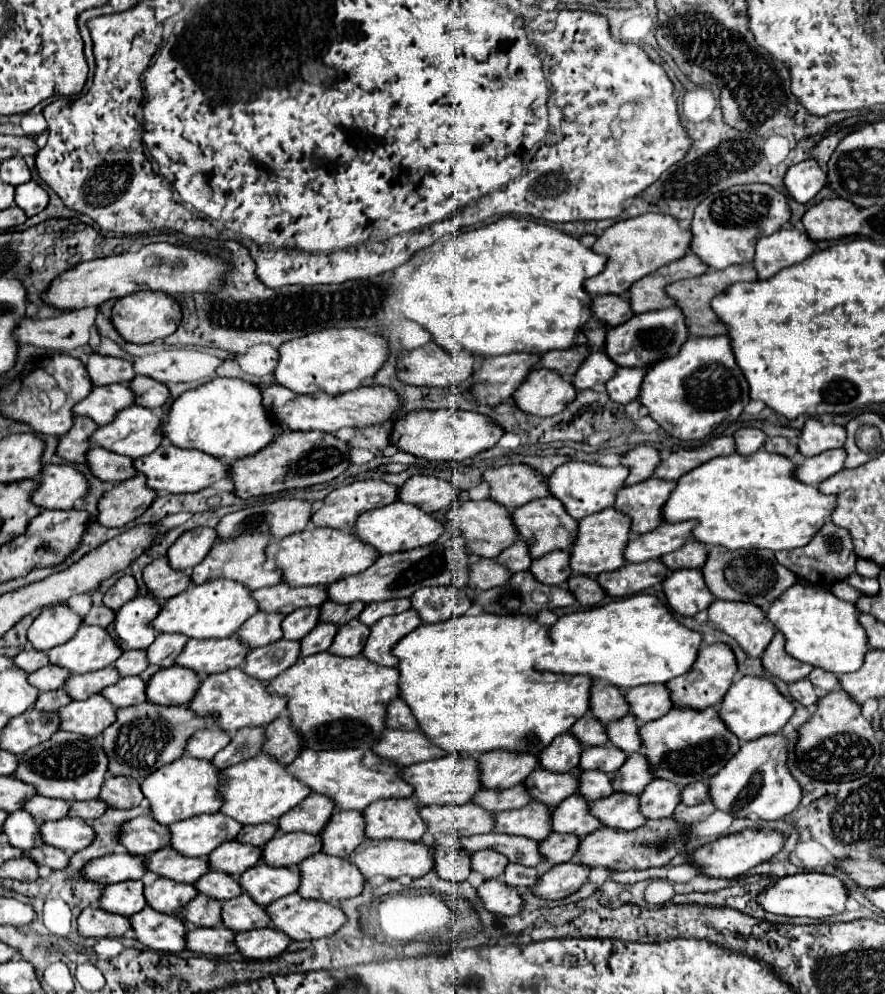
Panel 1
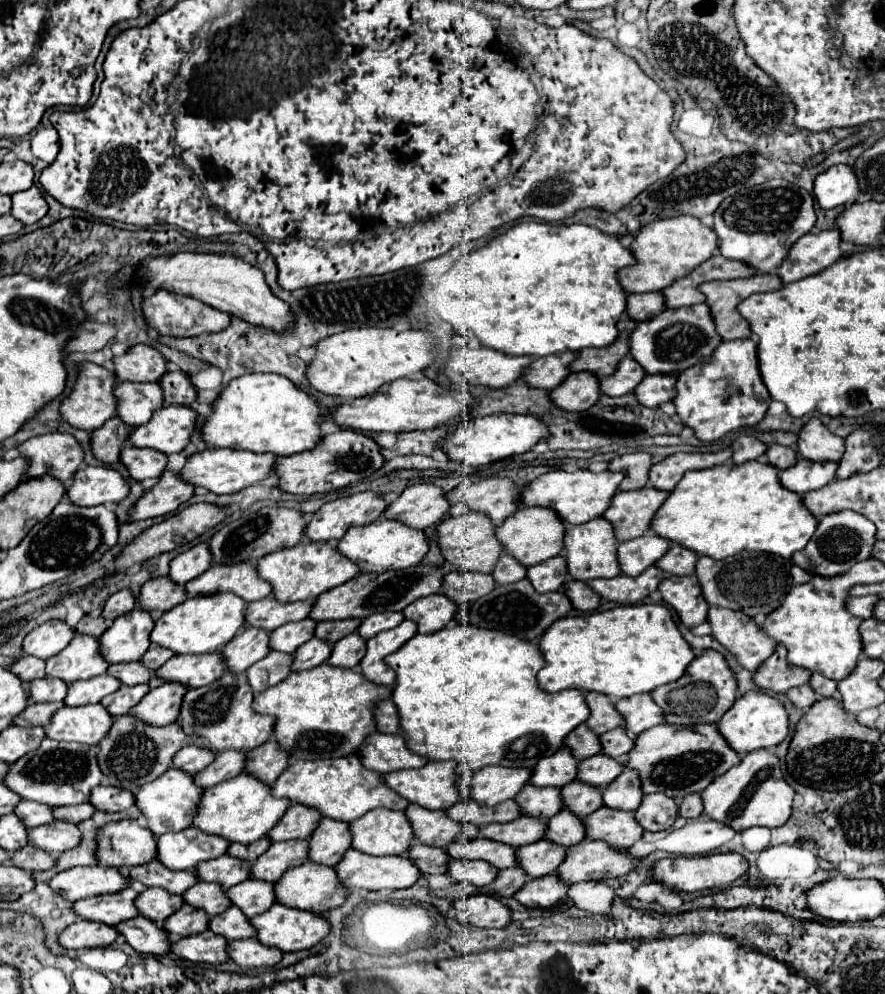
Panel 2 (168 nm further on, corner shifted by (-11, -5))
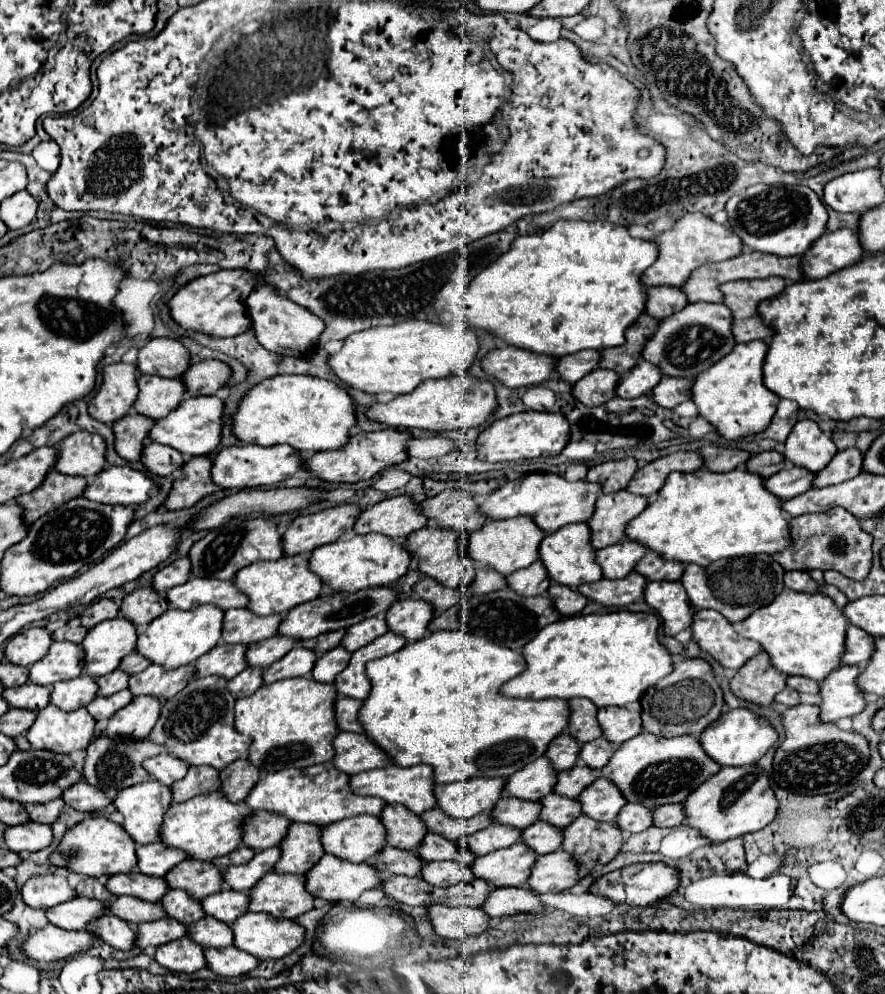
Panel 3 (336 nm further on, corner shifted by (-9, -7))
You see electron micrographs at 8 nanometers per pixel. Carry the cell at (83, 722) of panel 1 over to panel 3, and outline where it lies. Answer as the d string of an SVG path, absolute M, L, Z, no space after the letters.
M50 704L38 712L26 738L34 750L70 754L74 750L84 750L90 744L94 724L96 722L86 708L64 712Z

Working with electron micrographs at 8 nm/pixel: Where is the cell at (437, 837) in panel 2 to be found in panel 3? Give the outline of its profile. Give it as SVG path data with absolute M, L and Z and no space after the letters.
M386 804L380 820L386 828L386 844L394 848L402 848L406 852L416 852L424 834L426 826L422 820L412 814L410 810L396 806L396 804Z

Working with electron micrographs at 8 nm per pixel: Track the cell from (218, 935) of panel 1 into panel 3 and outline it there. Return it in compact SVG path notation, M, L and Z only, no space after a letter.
M188 936L158 946L154 960L160 966L168 968L170 972L182 972L182 974L192 974L206 966L204 948L192 942Z

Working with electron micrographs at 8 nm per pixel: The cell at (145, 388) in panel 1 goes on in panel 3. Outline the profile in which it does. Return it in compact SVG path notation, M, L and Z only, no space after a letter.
M200 360L188 368L182 376L184 384L188 386L186 396L198 394L216 394L222 386L230 380L230 366L220 360Z

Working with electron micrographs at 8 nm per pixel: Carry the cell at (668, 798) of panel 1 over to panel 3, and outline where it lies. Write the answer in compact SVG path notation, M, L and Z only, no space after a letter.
M624 804L622 812L618 812L618 820L614 822L622 832L642 832L652 826L652 810L642 804Z

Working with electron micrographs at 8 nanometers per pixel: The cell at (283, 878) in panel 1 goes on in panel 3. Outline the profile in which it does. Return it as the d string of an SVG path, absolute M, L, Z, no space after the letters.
M220 890L216 894L206 896L200 906L206 916L212 916L220 922L234 922L240 914L246 912L248 904L248 894L244 892L234 892L234 890Z

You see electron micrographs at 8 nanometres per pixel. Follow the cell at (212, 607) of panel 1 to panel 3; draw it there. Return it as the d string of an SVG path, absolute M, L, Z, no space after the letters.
M196 606L192 610L168 608L162 616L150 622L144 632L140 632L136 642L136 652L142 654L152 664L162 666L164 670L174 670L174 668L192 664L202 654L210 652L220 640L222 618L224 618L224 612L216 606Z

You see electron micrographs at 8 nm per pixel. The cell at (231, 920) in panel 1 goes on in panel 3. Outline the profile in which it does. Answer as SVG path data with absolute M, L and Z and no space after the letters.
M204 916L196 924L188 926L188 938L198 942L202 948L226 948L234 942L232 928L210 916Z

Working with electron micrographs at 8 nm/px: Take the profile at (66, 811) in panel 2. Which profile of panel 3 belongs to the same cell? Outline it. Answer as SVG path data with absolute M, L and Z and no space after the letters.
M62 798L52 800L50 804L24 804L30 820L40 822L40 824L52 824L58 818L58 814L62 812L62 806L64 806Z

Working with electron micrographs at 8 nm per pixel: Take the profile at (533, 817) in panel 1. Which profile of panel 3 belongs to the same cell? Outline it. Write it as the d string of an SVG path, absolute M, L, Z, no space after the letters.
M490 824L490 828L478 830L476 834L470 834L464 840L460 840L458 846L462 852L484 856L494 850L512 846L514 842L518 842L518 838L520 838L520 830L502 824Z

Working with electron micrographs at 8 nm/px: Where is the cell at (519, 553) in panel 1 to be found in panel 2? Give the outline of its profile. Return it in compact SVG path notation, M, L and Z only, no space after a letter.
M504 554L498 560L492 576L500 584L512 584L512 582L518 582L518 580L526 578L526 566L522 566L520 562L516 562L510 554Z

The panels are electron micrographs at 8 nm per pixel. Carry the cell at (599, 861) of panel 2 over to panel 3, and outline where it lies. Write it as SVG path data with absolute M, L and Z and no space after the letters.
M550 852L538 856L534 868L526 880L526 886L536 894L562 892L580 880L578 866L566 852Z

